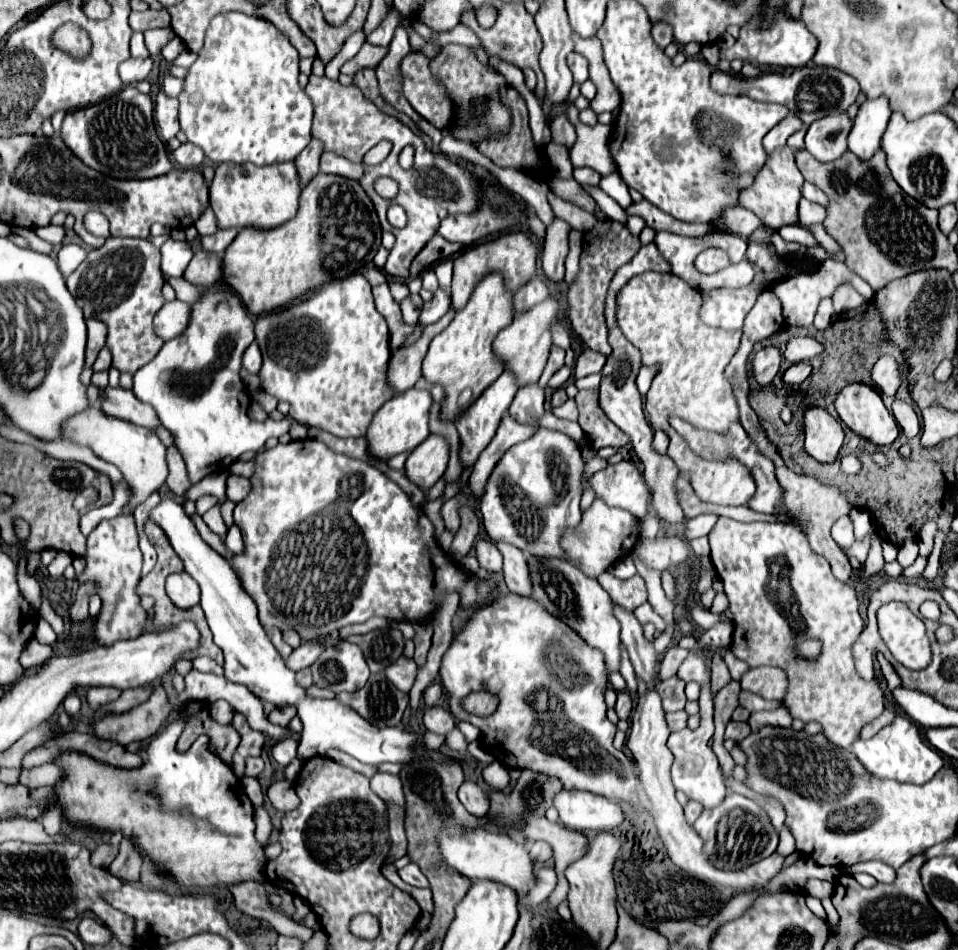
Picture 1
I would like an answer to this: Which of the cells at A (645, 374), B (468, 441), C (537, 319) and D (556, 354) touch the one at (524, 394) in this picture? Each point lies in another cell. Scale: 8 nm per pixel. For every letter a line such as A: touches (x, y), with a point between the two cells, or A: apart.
A: apart
B: touches (513, 400)
C: touches (528, 383)
D: touches (541, 386)

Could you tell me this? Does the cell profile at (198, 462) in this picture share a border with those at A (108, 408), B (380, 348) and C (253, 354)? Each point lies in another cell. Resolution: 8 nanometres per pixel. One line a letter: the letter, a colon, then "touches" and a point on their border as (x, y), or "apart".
A: touches (148, 404)
B: touches (254, 329)
C: touches (243, 353)

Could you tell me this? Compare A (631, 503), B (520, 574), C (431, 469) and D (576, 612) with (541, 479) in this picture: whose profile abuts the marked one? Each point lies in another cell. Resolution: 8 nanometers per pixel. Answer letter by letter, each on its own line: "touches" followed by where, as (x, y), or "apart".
A: touches (580, 482)
B: touches (512, 545)
C: apart
D: touches (554, 558)

